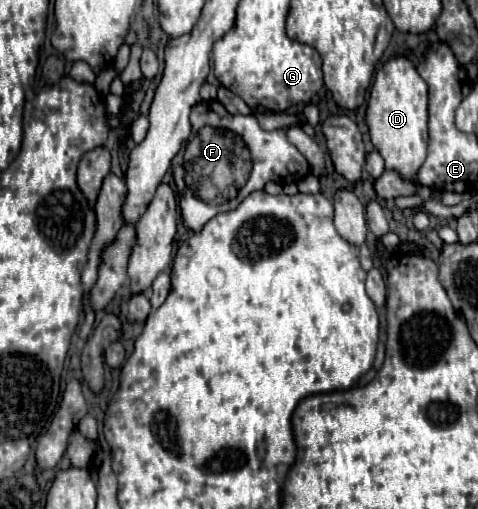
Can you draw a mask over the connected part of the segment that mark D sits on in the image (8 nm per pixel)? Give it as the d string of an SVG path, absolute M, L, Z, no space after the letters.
M394 56L376 72L366 108L366 124L374 148L384 158L386 170L396 170L404 182L414 182L418 168L426 160L428 86L410 60Z

